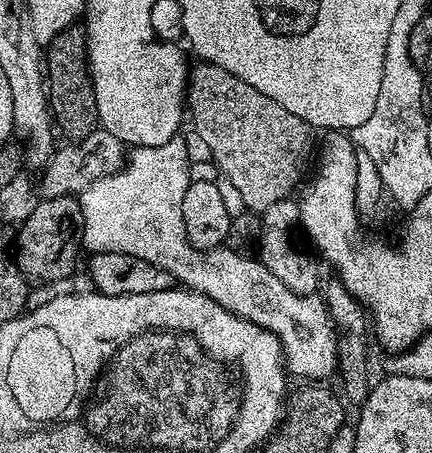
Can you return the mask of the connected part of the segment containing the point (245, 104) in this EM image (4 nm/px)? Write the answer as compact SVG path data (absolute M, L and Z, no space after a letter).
M205 61L197 64L199 67L189 72L188 86L186 88L185 106L188 108L188 119L194 122L194 131L198 134L198 139L207 147L209 158L215 163L220 172L221 178L232 181L232 185L236 185L236 189L240 193L240 197L244 197L244 205L247 211L264 212L272 205L276 205L276 201L284 201L291 198L295 193L294 186L298 182L303 182L302 174L306 171L306 162L311 162L312 151L310 155L310 134L312 128L310 124L304 122L300 117L296 117L296 113L288 113L288 109L284 109L284 105L280 105L276 101L272 101L272 97L264 97L264 93L260 93L260 89L252 89L252 85L248 85L248 81L240 81L240 77L236 77L232 73L228 73L228 69L220 69L214 63Z

